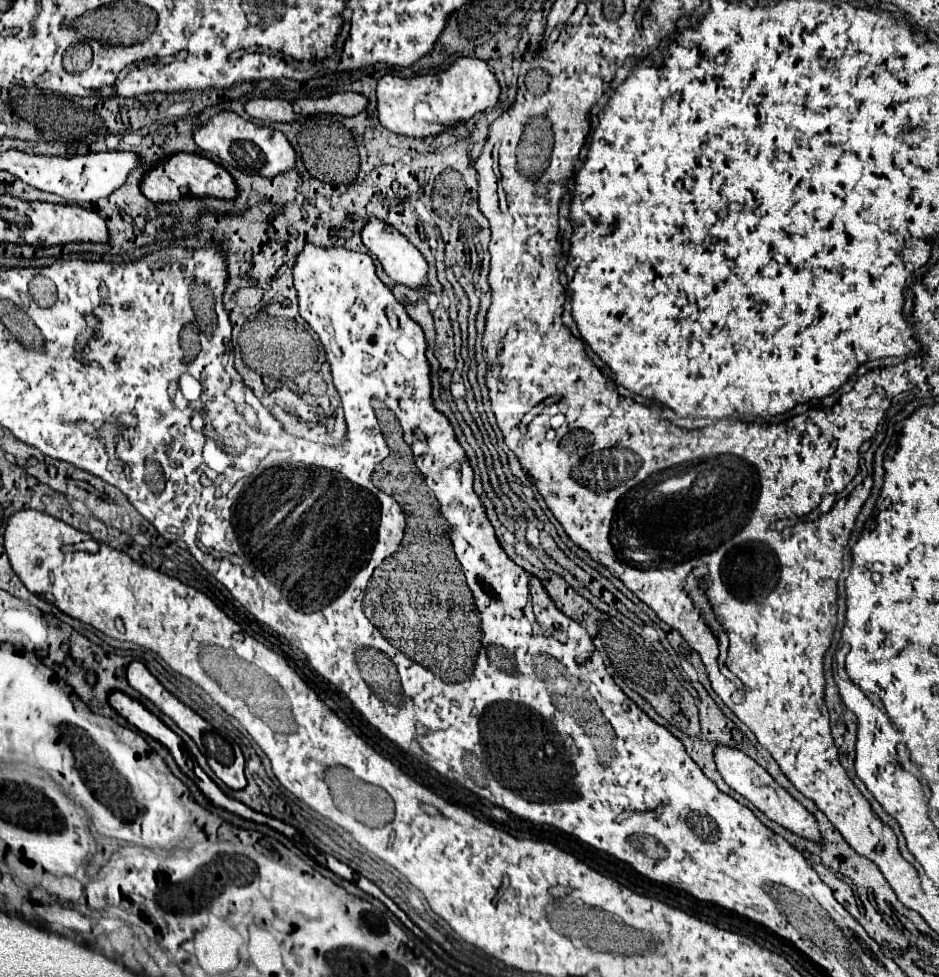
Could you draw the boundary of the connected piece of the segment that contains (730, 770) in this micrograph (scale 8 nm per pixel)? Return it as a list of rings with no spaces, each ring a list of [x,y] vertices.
[[[717,744],[715,752],[713,752],[713,760],[717,764],[719,774],[723,776],[723,780],[729,784],[729,788],[733,788],[737,794],[741,794],[743,798],[747,798],[755,808],[759,808],[769,820],[789,828],[791,832],[809,838],[809,840],[817,840],[819,832],[817,832],[817,822],[813,818],[813,814],[801,806],[787,790],[783,790],[781,786],[777,786],[777,782],[773,782],[773,778],[769,778],[769,772],[759,766],[753,758],[749,758],[745,752],[735,750],[731,746],[725,744]]]

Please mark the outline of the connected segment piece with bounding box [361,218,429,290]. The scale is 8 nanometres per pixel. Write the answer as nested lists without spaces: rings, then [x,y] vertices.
[[[371,218],[371,220],[365,224],[363,232],[361,232],[361,240],[363,240],[365,248],[369,250],[369,254],[373,254],[373,256],[379,260],[379,264],[383,266],[385,274],[387,274],[391,280],[395,280],[397,284],[403,284],[403,286],[407,286],[407,288],[411,288],[411,290],[423,290],[423,288],[427,288],[427,270],[429,270],[427,260],[425,260],[423,254],[421,254],[405,236],[401,236],[395,228],[387,226],[383,220]]]

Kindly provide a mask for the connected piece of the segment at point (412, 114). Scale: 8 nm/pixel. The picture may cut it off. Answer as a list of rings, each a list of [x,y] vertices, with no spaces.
[[[459,58],[439,74],[399,78],[385,74],[377,82],[379,122],[395,134],[409,138],[427,138],[445,132],[447,128],[467,122],[477,112],[485,112],[499,102],[501,86],[497,76],[483,60]]]

